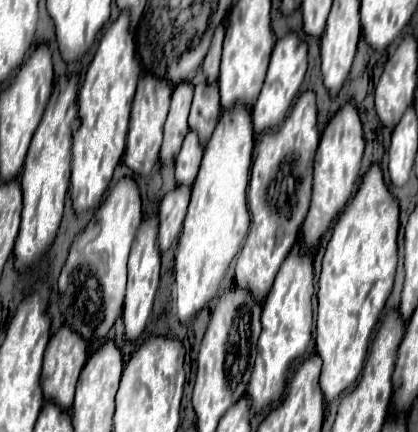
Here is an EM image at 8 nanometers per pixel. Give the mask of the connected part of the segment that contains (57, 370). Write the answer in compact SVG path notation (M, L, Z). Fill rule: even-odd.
M67 324L59 328L59 332L51 336L44 354L40 378L43 396L59 404L59 408L69 410L73 404L73 396L75 396L75 384L85 366L85 360L87 360L87 342L79 334L75 334Z

